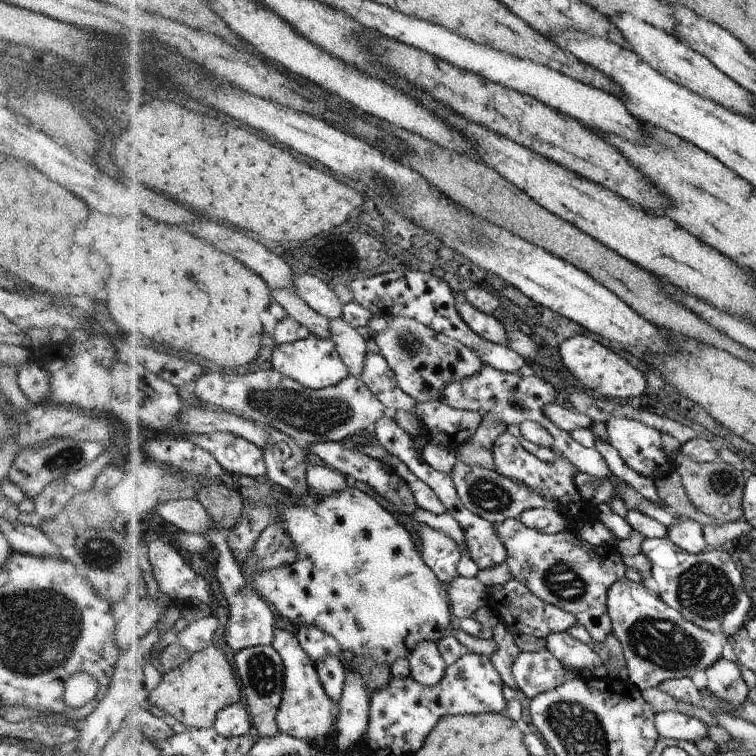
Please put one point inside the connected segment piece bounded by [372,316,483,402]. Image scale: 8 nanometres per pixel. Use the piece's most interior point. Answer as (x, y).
(425, 361)

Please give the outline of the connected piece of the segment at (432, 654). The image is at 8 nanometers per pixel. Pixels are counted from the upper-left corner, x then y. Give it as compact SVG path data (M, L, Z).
M422 640L407 656L412 678L422 686L436 686L444 676L444 662L436 642Z

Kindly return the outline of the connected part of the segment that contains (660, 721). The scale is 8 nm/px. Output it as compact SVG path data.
M678 711L660 712L656 714L657 730L660 736L689 743L697 743L708 738L708 726L698 718Z

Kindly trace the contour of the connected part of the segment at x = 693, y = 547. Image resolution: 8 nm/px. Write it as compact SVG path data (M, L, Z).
M687 517L677 519L678 522L674 526L666 528L666 538L669 538L676 546L682 547L682 550L689 551L690 554L704 551L707 542L702 534L700 522Z

